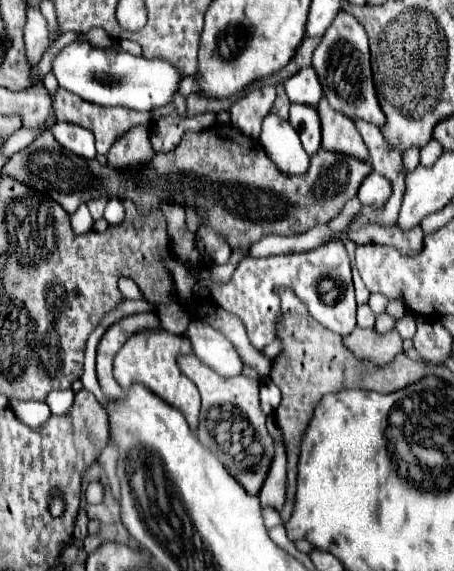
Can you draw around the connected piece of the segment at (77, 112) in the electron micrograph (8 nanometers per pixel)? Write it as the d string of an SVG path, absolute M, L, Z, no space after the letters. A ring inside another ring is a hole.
M57 90L55 96L51 96L53 100L53 108L57 112L57 120L59 122L69 122L69 124L75 124L75 126L81 126L81 128L87 128L93 132L95 140L97 140L97 150L99 150L99 156L107 156L109 148L115 144L115 140L119 140L123 134L129 132L129 128L133 126L153 126L155 122L155 116L151 112L143 114L143 112L133 112L133 110L123 110L121 106L113 106L113 108L105 108L105 106L95 106L91 102L83 102L79 96L71 94L71 92L65 92L65 90Z

